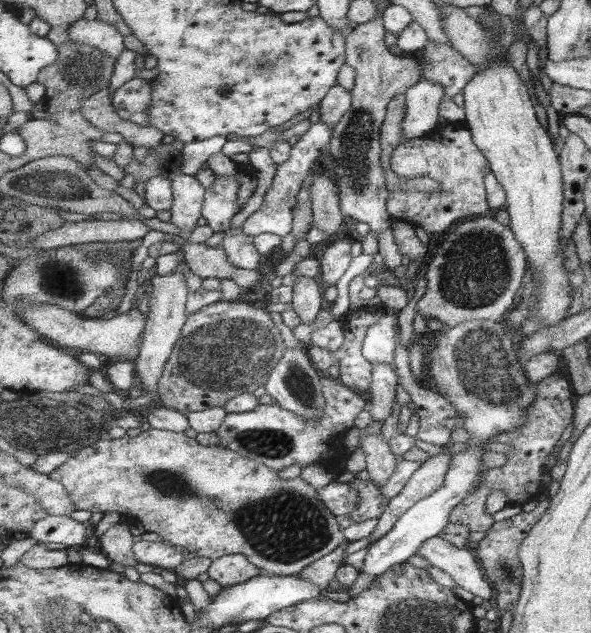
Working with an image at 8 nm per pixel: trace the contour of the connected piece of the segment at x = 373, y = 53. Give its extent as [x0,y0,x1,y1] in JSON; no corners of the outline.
[327,16,423,272]

